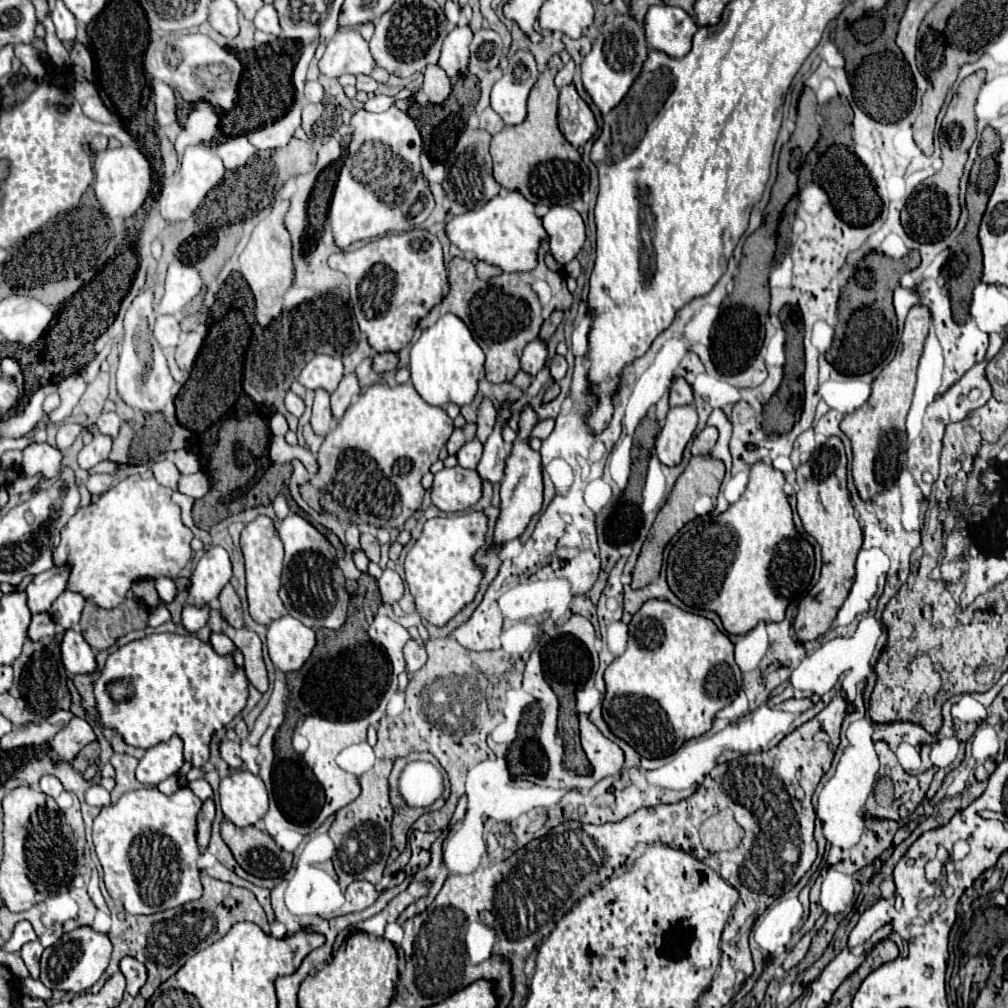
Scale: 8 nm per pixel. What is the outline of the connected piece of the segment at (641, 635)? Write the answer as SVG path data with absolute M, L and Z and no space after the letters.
M650 599L634 613L628 625L628 647L624 655L608 665L604 683L606 697L602 703L602 717L610 731L634 747L638 755L656 759L672 755L684 741L710 731L714 715L742 689L742 673L734 661L734 645L710 619L686 613L668 601Z

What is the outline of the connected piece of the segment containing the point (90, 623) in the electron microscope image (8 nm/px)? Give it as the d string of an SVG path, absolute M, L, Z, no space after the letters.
M134 597L124 599L114 609L102 609L96 603L88 601L84 607L84 615L80 619L82 635L88 645L96 651L104 651L116 643L122 635L132 629L146 629L148 625L148 609Z

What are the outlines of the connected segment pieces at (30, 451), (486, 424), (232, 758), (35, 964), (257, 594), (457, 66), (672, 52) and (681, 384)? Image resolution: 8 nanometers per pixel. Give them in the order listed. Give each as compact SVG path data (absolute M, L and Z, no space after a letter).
M40 443L40 445L28 445L24 451L24 459L22 459L22 467L26 471L26 475L36 475L38 471L44 473L46 477L56 477L62 469L62 455L56 447L48 445L48 443Z
M482 399L480 407L478 407L478 417L476 417L476 425L478 425L478 433L476 439L480 443L484 443L488 439L488 435L492 433L492 427L496 423L496 409L494 403L490 399Z
M220 741L220 757L230 765L230 769L238 769L242 765L240 759L240 743L238 741Z
M30 941L20 949L20 957L24 959L30 975L34 979L38 979L38 971L40 971L40 955L42 955L44 947L40 945L40 941Z
M258 515L254 521L250 521L240 533L240 547L246 559L246 591L248 591L250 615L256 623L270 625L274 619L284 615L284 603L278 597L284 547L276 533L274 521L268 515Z
M458 25L444 39L438 65L448 73L450 79L456 79L466 73L468 59L470 59L470 53L468 53L470 41L472 41L472 31L468 25Z
M652 5L644 17L648 45L670 57L684 57L692 49L692 35L696 29L692 17L684 9L672 5Z
M676 377L670 385L670 405L684 405L684 403L692 403L692 387L686 383L686 379Z

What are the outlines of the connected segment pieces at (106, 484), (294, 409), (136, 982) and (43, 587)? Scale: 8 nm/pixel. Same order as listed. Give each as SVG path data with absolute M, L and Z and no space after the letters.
M92 475L86 481L86 489L90 491L90 495L102 495L112 487L112 483L114 483L112 475Z
M288 391L288 393L286 393L286 409L288 409L292 415L302 417L302 413L304 413L304 401L302 401L296 393Z
M124 957L120 961L120 971L124 973L126 983L128 983L126 991L134 997L140 991L140 987L146 983L146 967L134 957Z
M56 565L40 575L36 575L30 585L26 587L28 607L32 613L48 611L48 607L56 601L56 597L68 587L68 565Z

